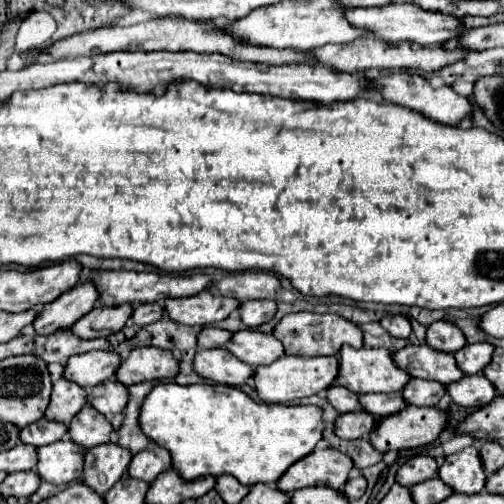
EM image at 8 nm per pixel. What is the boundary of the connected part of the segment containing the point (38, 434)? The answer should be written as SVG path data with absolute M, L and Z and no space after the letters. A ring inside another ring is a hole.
M40 419L32 425L26 425L22 427L20 431L20 439L28 445L34 445L34 447L40 447L40 445L50 445L50 443L56 443L60 441L64 435L68 433L68 427L66 423L60 423L60 421L50 421L50 419Z

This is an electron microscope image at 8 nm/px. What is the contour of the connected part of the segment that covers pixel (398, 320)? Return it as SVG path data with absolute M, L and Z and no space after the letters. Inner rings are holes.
M386 315L382 317L382 327L392 335L392 337L402 337L406 339L410 333L412 333L412 327L410 327L410 321L404 317L404 315Z

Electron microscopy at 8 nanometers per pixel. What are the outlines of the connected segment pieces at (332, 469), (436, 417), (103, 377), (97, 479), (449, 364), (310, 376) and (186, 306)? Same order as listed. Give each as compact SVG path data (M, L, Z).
M316 449L304 461L298 461L280 477L278 487L286 493L302 489L302 487L312 487L312 485L322 485L322 487L332 487L332 489L342 489L344 483L348 481L350 469L354 467L354 461L332 449Z
M414 407L384 417L370 433L370 441L378 451L416 449L438 439L448 427L448 411L438 407Z
M88 351L68 359L64 377L84 389L92 389L116 375L122 359L114 351Z
M104 443L86 451L82 481L96 493L104 495L126 471L132 461L132 453L118 443Z
M408 345L394 353L394 361L412 377L434 379L444 385L450 385L452 381L460 381L464 377L452 353L444 353L428 345Z
M284 355L276 359L272 365L258 367L254 373L254 383L260 399L268 403L288 403L304 397L312 397L324 389L328 389L340 373L340 357L298 357Z
M210 291L184 299L168 299L164 303L168 317L172 317L174 321L184 325L202 325L202 327L224 321L238 307L240 301L236 301L234 297L224 297Z

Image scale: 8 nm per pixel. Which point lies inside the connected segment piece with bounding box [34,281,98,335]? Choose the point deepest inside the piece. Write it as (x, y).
(70, 306)

